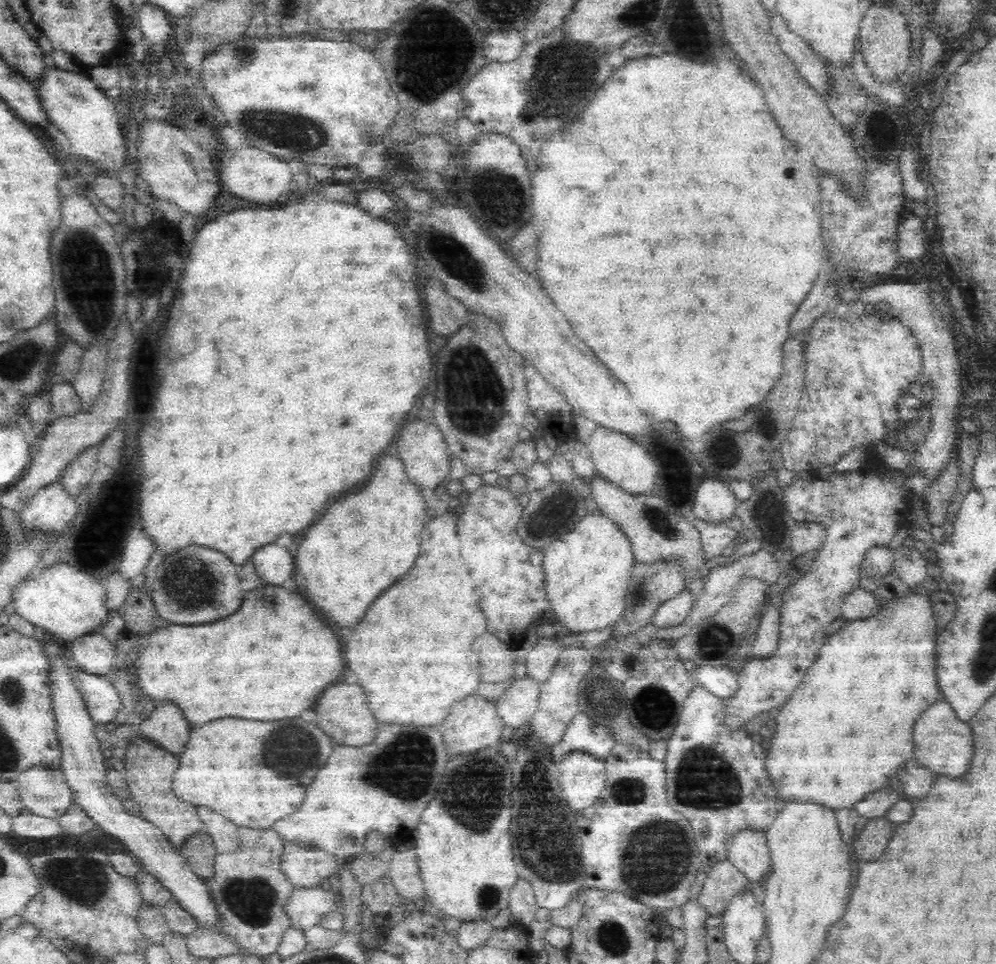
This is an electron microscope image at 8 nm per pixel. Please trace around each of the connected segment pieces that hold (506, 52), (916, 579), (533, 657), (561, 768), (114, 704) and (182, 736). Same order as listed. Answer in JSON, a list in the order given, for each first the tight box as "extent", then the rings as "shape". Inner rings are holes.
[{"extent":[484,30,527,63],"shape":[[[515,30],[498,31],[488,34],[484,52],[494,63],[514,63],[523,54],[527,40],[524,34]]]},{"extent":[893,545,927,589],"shape":[[[900,545],[895,548],[893,570],[900,580],[911,589],[923,582],[924,576],[926,576],[927,564],[920,557],[920,553],[914,551],[913,548]]]},{"extent":[524,638,562,683],"shape":[[[544,638],[538,640],[525,656],[526,674],[524,678],[532,680],[533,683],[544,682],[552,672],[560,648],[562,648],[561,644],[554,640]]]},{"extent":[557,753,605,812],"shape":[[[574,753],[558,765],[557,780],[566,804],[574,812],[586,811],[600,798],[605,783],[604,764]]]},{"extent":[77,669,121,723],"shape":[[[77,669],[77,685],[95,723],[110,723],[120,711],[121,697],[117,688],[104,675]]]},{"extent":[132,704,190,756],"shape":[[[174,704],[154,707],[138,725],[132,726],[132,728],[133,735],[138,739],[174,756],[178,756],[184,750],[184,744],[188,741],[190,733],[184,718],[180,716],[180,710]]]}]

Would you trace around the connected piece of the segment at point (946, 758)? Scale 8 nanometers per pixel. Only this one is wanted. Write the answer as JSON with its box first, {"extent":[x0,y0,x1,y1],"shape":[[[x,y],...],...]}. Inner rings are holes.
{"extent":[913,702,974,778],"shape":[[[946,702],[930,704],[920,714],[920,718],[916,719],[913,728],[914,756],[919,765],[930,769],[935,775],[950,776],[950,778],[958,778],[960,774],[964,774],[968,770],[970,758],[974,752],[972,750],[972,732],[970,732],[968,723],[956,718],[956,714],[952,708],[948,708]]]}

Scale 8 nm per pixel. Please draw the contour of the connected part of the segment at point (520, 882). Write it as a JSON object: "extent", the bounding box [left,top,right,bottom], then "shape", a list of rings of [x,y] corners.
{"extent":[509,879,538,926],"shape":[[[518,879],[509,894],[509,906],[511,920],[515,925],[527,926],[536,919],[535,913],[538,904],[534,900],[532,887],[525,879]]]}

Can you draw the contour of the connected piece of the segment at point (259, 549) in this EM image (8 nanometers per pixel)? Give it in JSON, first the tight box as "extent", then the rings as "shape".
{"extent":[249,542,292,585],"shape":[[[266,542],[266,544],[256,546],[249,559],[260,575],[262,583],[280,585],[292,578],[290,552],[276,543]]]}

